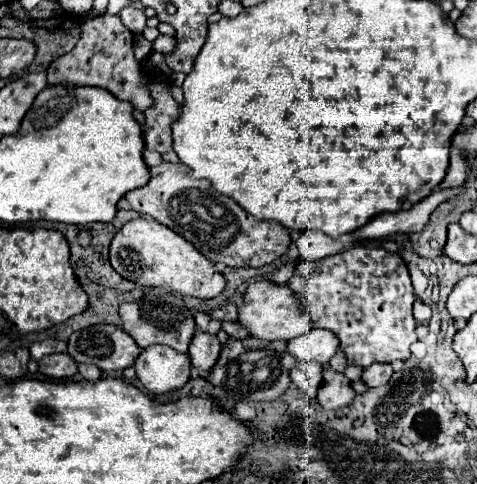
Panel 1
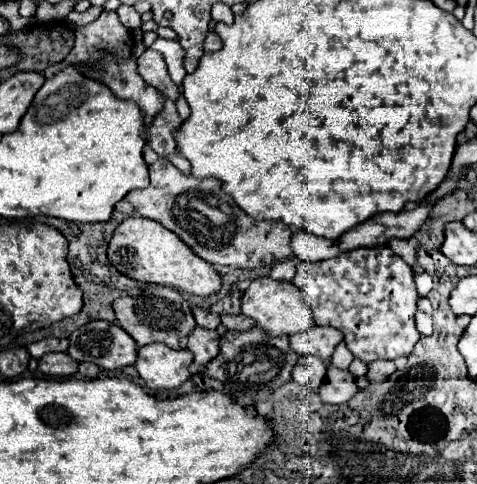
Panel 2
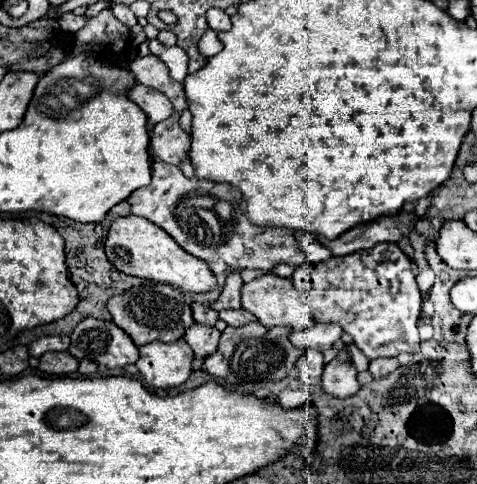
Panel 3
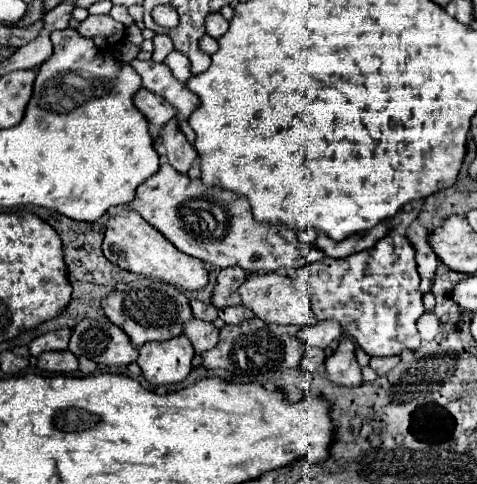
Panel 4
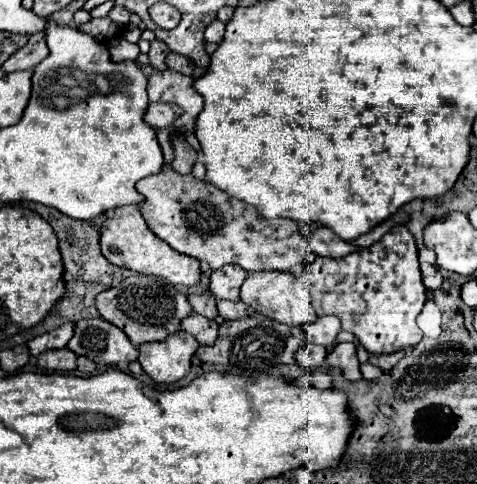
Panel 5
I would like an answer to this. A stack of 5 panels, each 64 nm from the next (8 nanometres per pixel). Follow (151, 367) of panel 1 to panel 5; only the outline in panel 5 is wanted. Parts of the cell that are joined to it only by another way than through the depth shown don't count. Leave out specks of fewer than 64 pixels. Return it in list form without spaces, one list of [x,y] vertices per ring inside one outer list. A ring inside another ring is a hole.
[[[180,330],[162,342],[140,344],[140,366],[156,384],[172,384],[190,372],[190,360],[198,344],[188,332]]]

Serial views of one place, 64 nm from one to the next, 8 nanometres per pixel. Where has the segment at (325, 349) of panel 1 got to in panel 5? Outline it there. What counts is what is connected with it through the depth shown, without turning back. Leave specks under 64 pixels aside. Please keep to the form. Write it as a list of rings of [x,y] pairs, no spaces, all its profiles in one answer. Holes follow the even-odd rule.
[[[322,316],[322,318],[318,318],[312,324],[306,324],[302,328],[314,344],[330,348],[340,332],[340,320],[336,316]]]

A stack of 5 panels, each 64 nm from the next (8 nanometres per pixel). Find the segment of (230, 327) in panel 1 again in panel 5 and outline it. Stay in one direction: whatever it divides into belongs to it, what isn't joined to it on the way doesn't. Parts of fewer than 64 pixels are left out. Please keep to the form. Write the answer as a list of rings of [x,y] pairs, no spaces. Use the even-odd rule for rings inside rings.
[[[220,300],[220,302],[218,302],[218,314],[220,314],[224,320],[240,320],[240,318],[246,318],[246,316],[254,314],[254,310],[250,310],[244,302]]]

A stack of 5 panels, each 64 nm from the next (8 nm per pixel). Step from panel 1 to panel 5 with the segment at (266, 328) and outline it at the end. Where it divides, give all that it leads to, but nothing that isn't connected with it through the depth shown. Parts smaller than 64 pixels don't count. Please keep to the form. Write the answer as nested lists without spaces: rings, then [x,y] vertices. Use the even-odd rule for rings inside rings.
[[[264,270],[264,272],[254,272],[248,274],[240,288],[240,298],[244,304],[254,308],[256,312],[282,322],[282,324],[294,324],[294,326],[304,326],[316,320],[314,308],[306,296],[298,296],[294,290],[294,276],[290,272],[276,272],[276,270]]]

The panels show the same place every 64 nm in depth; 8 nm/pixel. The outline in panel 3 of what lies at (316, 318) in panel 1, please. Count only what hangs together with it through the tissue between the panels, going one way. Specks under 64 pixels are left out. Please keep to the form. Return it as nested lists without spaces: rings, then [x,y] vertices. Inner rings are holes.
[[[376,244],[376,248],[352,252],[348,256],[332,256],[318,264],[302,264],[294,272],[294,284],[300,292],[308,296],[308,306],[316,322],[322,324],[340,324],[346,334],[352,336],[354,346],[368,358],[392,358],[402,352],[418,352],[420,350],[420,334],[416,322],[420,318],[422,294],[416,284],[414,264],[410,258],[398,248],[398,244]]]

